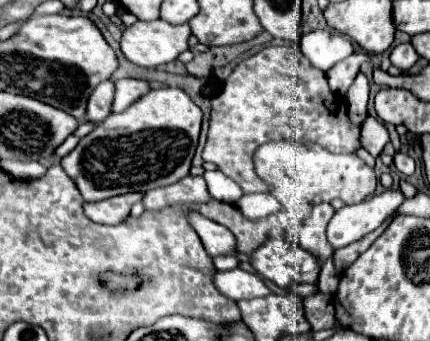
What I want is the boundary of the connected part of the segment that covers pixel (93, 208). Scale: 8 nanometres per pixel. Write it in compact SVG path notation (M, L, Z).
M128 193L128 195L118 195L96 203L84 203L84 213L94 223L118 225L128 219L130 207L140 199L142 199L142 193Z

